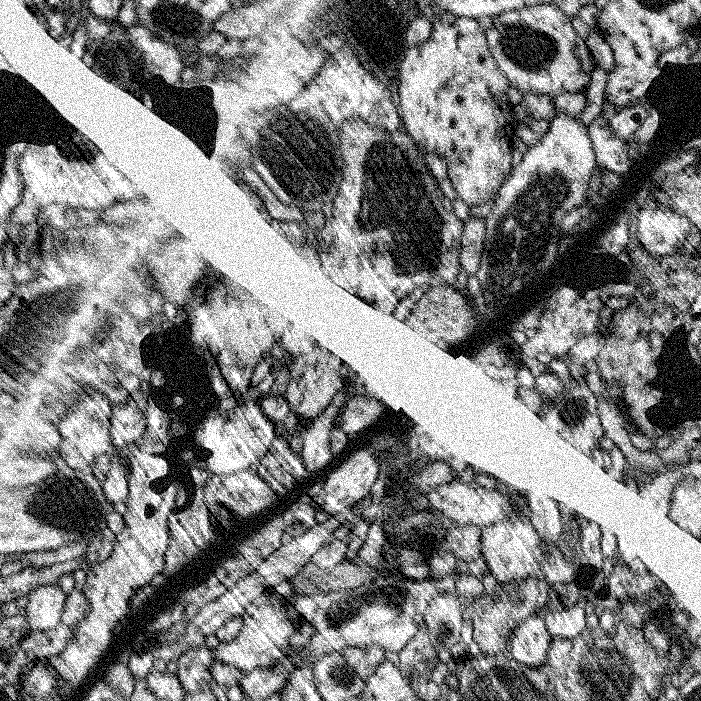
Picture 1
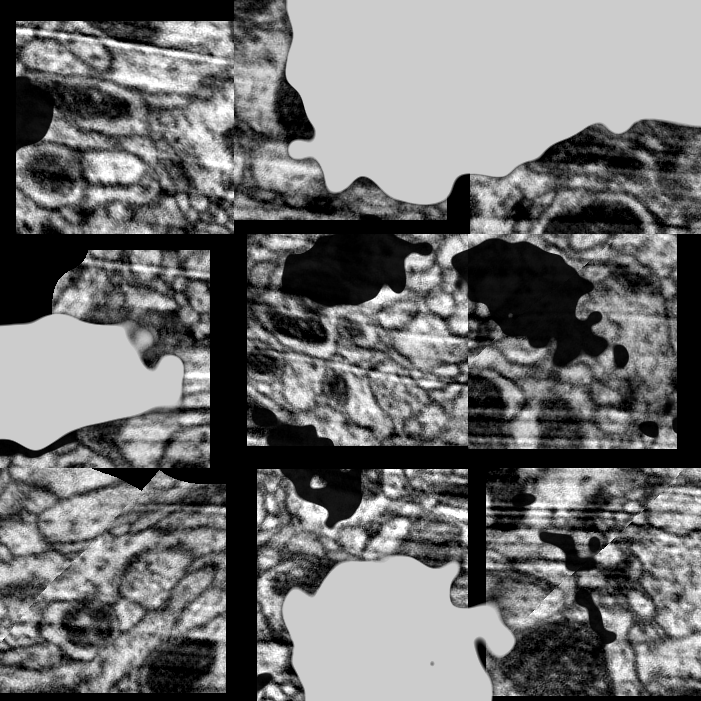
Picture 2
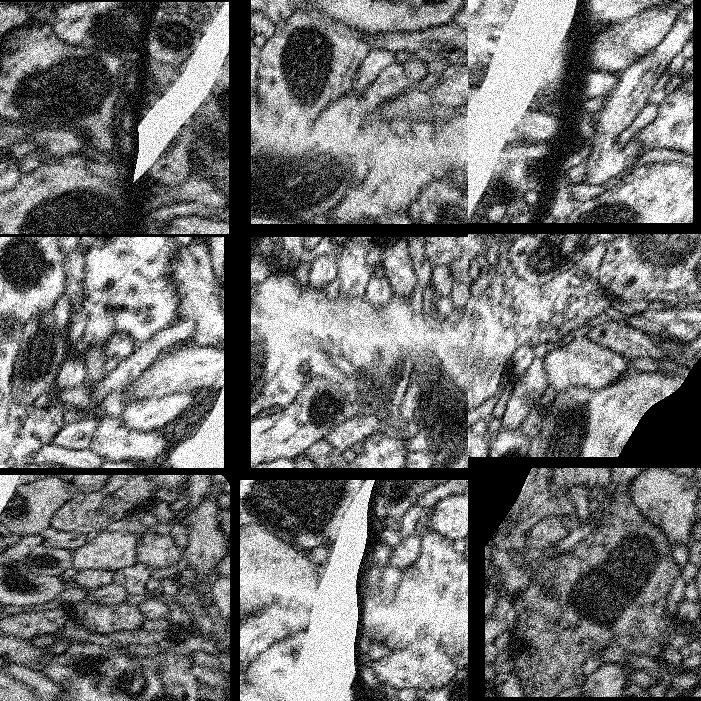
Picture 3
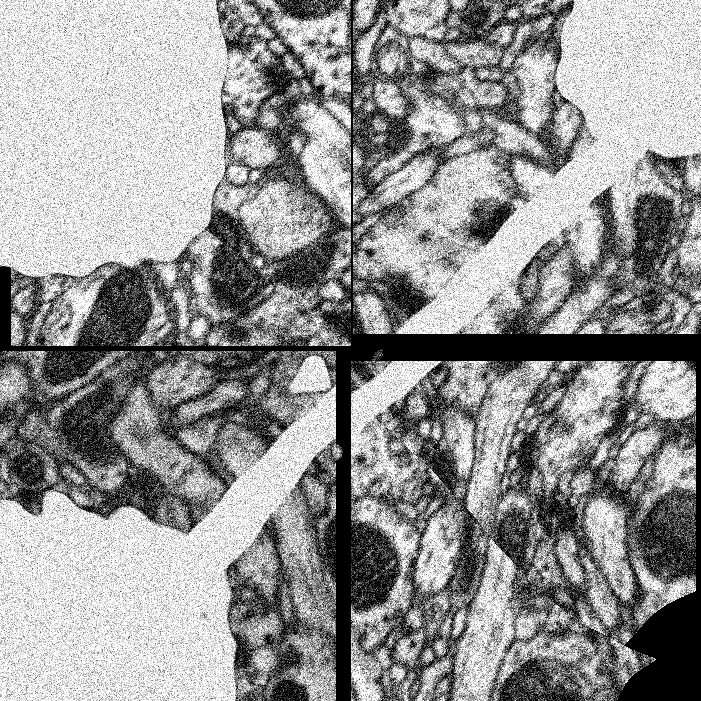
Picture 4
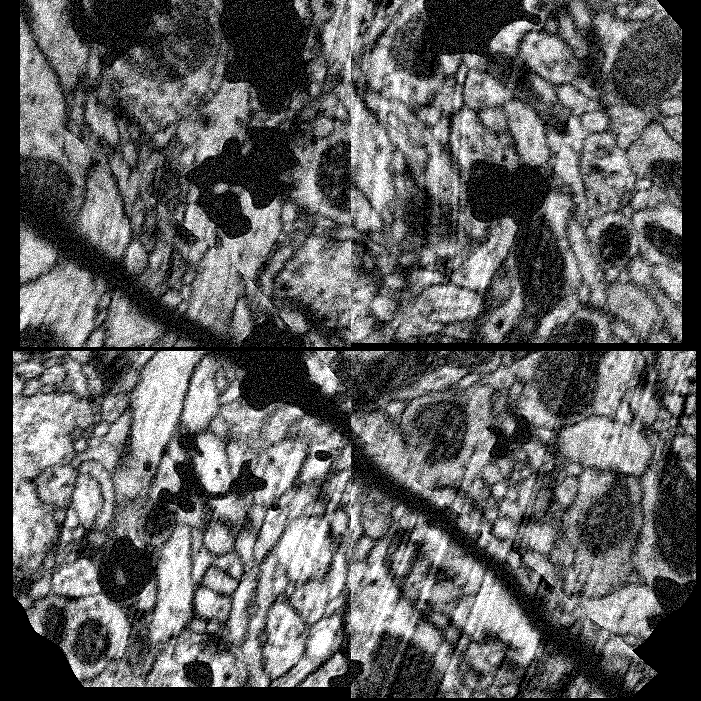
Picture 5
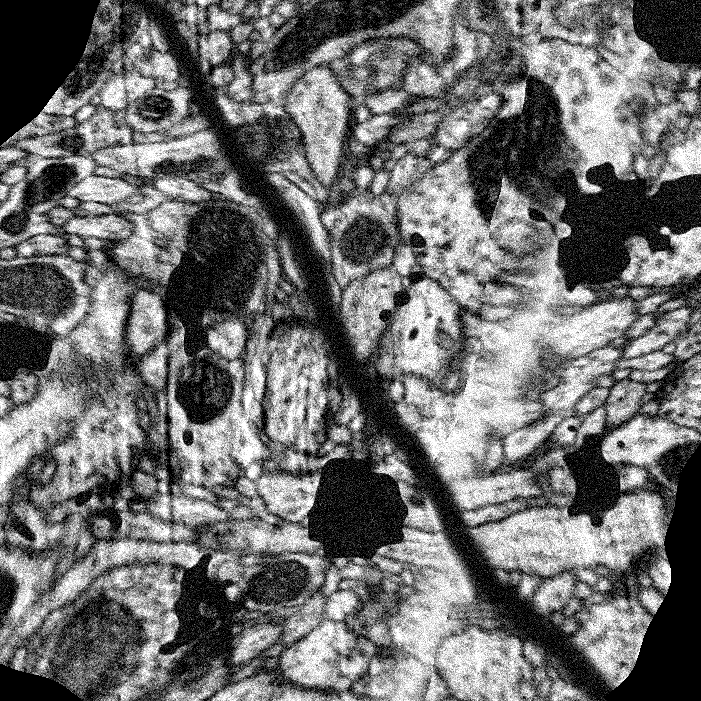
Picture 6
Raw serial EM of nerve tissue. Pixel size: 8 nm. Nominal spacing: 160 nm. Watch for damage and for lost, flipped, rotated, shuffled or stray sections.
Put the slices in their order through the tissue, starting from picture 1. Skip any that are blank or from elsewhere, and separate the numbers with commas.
1, 2, 3, 4, 5, 6

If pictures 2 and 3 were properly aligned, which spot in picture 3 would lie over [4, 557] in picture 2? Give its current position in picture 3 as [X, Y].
[527, 352]

